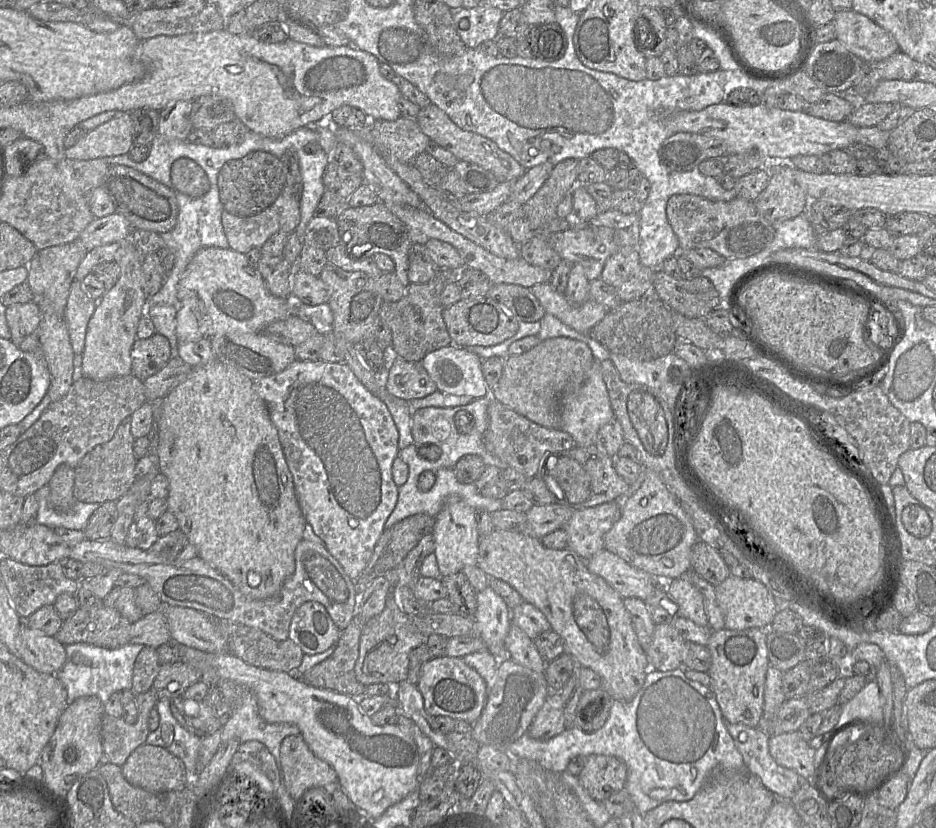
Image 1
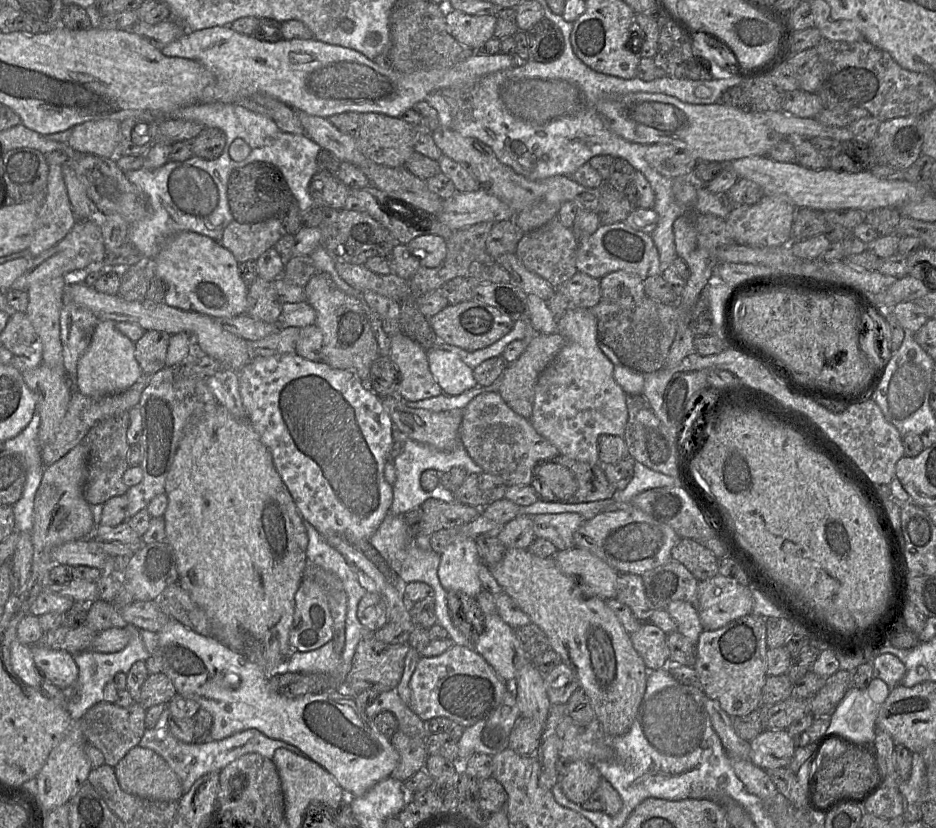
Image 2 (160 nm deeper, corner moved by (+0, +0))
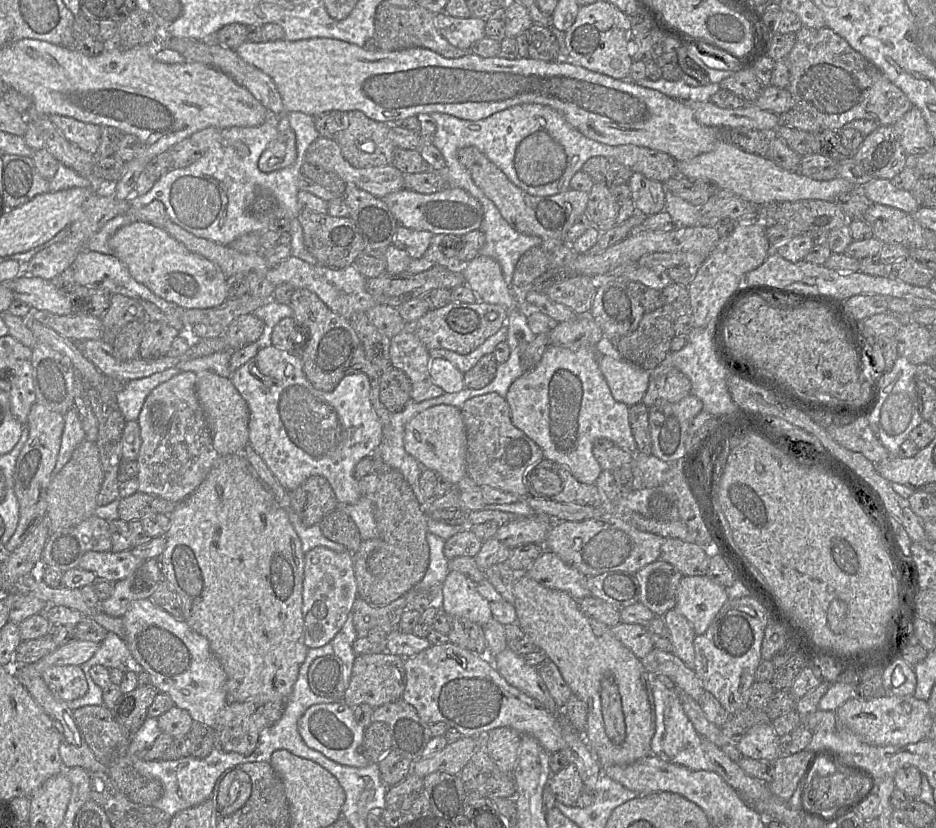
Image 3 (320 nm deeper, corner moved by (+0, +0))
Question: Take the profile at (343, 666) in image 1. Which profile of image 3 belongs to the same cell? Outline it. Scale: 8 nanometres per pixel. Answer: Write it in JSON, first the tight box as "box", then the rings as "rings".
{"box":[211,701,285,755],"rings":[[[253,701],[227,703],[216,714],[215,722],[211,729],[214,748],[225,752],[236,752],[241,755],[250,755],[256,748],[260,732],[274,723],[282,716],[285,702],[257,703]]]}

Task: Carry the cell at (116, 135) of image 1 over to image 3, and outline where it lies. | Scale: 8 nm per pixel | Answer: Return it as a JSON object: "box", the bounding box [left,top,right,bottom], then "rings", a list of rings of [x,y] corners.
{"box":[49,114,102,155],"rings":[[[52,114],[49,119],[68,141],[93,155],[96,154],[102,126],[59,114]]]}

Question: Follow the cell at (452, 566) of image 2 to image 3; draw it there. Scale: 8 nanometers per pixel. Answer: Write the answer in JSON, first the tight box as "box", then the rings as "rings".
{"box":[442,571,493,627],"rings":[[[458,571],[447,574],[442,611],[450,618],[464,618],[482,627],[493,618],[489,603],[479,594],[477,584]]]}

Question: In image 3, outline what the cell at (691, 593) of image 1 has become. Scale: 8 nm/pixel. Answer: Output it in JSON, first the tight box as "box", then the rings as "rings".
{"box":[662,609,696,670],"rings":[[[676,609],[668,610],[662,618],[671,636],[672,654],[694,670],[695,650],[693,641],[696,634],[692,625]]]}

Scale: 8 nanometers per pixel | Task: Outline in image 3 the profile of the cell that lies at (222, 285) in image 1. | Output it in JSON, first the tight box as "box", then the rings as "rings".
{"box":[108,221,227,308],"rings":[[[133,221],[119,228],[108,241],[111,253],[128,268],[131,276],[148,287],[159,297],[183,308],[212,308],[227,300],[226,276],[220,268],[207,258],[188,250],[185,245],[172,237],[166,230],[151,223]]]}

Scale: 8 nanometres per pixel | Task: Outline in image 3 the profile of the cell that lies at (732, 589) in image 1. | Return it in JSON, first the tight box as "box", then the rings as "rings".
{"box":[674,575,728,635],"rings":[[[706,575],[681,578],[674,609],[689,621],[696,635],[706,632],[728,600],[725,588]]]}

